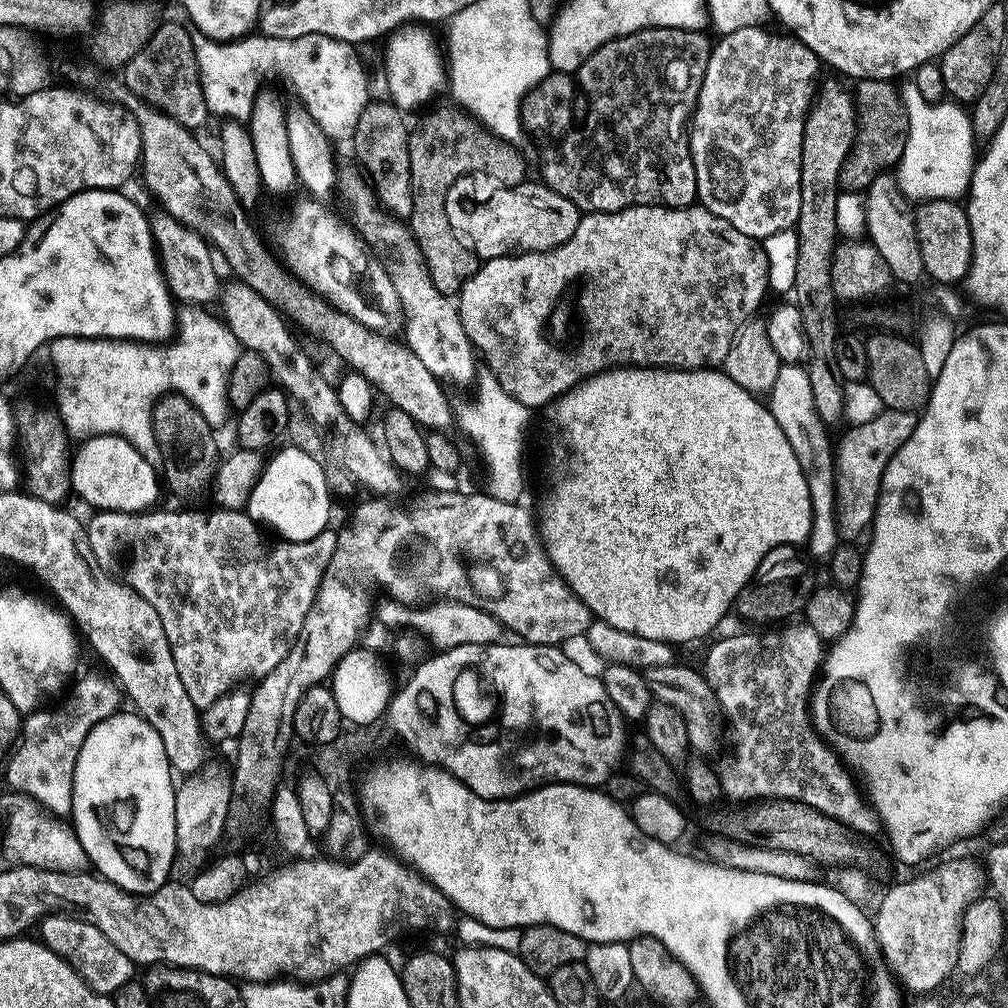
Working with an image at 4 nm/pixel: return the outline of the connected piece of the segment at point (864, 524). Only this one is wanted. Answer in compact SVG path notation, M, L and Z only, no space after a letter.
M886 410L881 413L881 416L878 418L871 420L870 422L862 423L862 424L854 424L851 425L847 430L848 433L845 434L844 437L840 440L840 446L838 448L838 454L836 456L835 453L835 467L837 468L838 475L836 476L836 496L838 499L838 527L843 533L845 537L848 538L856 538L852 536L856 536L859 534L859 532L867 533L869 529L872 527L872 521L876 518L876 503L880 501L880 487L882 486L882 482L884 481L884 475L886 474L886 466L892 459L894 458L894 454L897 452L898 449L901 448L905 444L906 441L910 438L910 434L914 434L914 430L916 429L916 422L917 422L918 416L915 411L911 412L903 412L902 410Z

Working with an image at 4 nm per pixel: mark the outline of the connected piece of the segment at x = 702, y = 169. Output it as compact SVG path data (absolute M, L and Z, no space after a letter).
M755 26L734 30L728 35L721 35L718 42L708 53L708 65L706 74L702 78L700 93L696 99L696 107L690 117L690 131L688 133L688 149L694 162L694 174L696 175L696 199L705 208L717 210L723 216L730 216L740 206L740 196L746 196L750 188L750 178L754 172L754 162L748 162L748 158L742 156L742 148L750 146L802 146L804 137L803 122L808 119L808 113L814 104L814 97L818 91L818 75L816 76L816 65L818 59L804 44L795 38L779 40L778 37L768 37L763 32L763 27Z

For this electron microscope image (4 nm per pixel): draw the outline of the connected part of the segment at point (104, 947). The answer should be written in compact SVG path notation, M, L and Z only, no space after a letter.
M48 914L39 921L38 929L39 939L54 954L58 954L64 961L74 969L80 977L84 979L95 992L101 994L114 994L128 980L133 979L134 965L130 958L126 958L126 954L122 954L118 950L118 946L114 946L114 942L110 942L110 938L106 938L106 934L102 934L102 930L98 930L98 926L90 926L90 922L82 922L76 916L65 916L63 914Z

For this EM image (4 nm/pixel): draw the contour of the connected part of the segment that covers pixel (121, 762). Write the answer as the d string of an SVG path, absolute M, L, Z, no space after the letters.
M127 711L98 722L86 742L82 742L72 779L70 820L76 823L74 831L86 850L89 865L123 892L147 898L169 883L172 863L178 860L174 822L177 785L172 784L174 769L166 758L162 738L158 738L143 716Z

